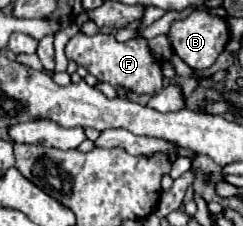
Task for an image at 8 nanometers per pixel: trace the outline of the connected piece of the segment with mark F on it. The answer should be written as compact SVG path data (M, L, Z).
M78 33L66 43L66 57L68 61L74 61L76 65L82 65L90 75L94 75L100 81L106 81L110 85L122 85L128 91L134 93L156 93L162 89L162 67L152 57L148 41L146 39L130 39L124 43L118 43L114 35L84 35Z

